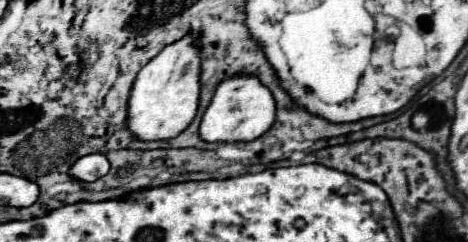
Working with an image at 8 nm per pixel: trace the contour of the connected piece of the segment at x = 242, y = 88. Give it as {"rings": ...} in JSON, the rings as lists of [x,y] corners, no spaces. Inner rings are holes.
{"rings":[[[231,77],[219,83],[199,127],[199,135],[207,143],[247,143],[265,135],[275,123],[275,101],[257,77]]]}

